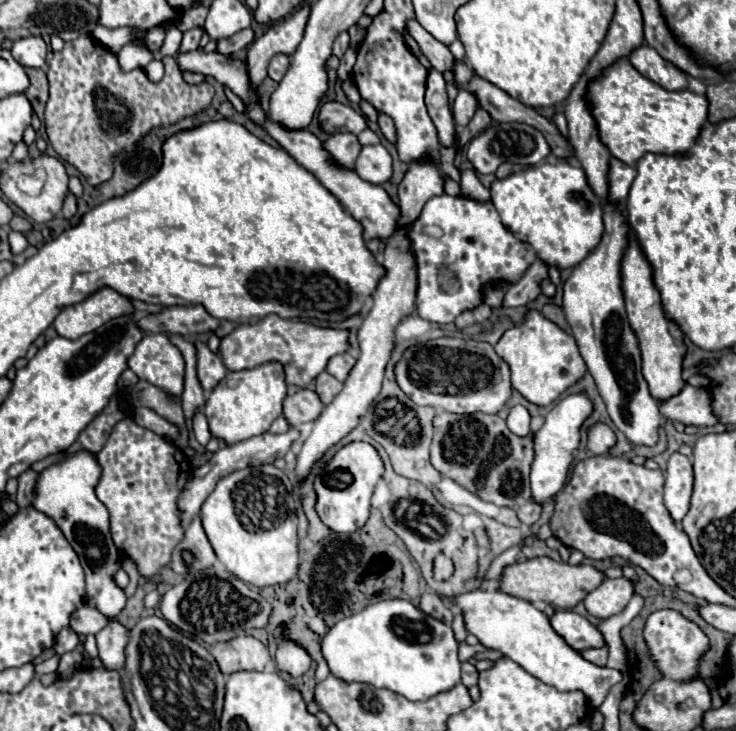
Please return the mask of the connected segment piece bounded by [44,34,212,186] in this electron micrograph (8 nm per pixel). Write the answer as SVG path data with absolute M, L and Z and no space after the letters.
M84 34L76 40L64 42L64 48L60 52L54 52L50 60L48 70L48 102L44 110L44 124L48 140L54 148L54 152L68 164L76 166L76 170L86 178L88 184L98 186L112 178L114 174L114 158L120 152L128 152L136 146L138 140L142 140L148 130L176 124L178 120L186 116L194 116L196 112L204 110L208 106L208 98L212 98L212 86L208 82L200 84L200 92L196 86L196 92L188 88L180 90L178 94L178 68L176 62L170 56L162 58L164 62L164 78L160 82L150 82L146 72L142 68L134 68L130 72L124 72L118 64L118 56L110 52L106 46L102 46L98 40L94 40L90 34Z

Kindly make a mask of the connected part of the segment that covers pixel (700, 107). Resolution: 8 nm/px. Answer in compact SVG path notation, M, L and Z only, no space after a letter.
M624 56L606 66L600 76L588 82L586 102L598 126L600 142L610 154L626 164L636 164L646 152L680 154L692 148L708 118L708 100L690 90L670 92L642 76Z

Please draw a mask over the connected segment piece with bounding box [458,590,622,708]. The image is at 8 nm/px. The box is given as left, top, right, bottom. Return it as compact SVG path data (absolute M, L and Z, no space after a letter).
M476 590L460 594L458 606L462 608L466 630L474 634L486 648L500 650L504 656L520 664L526 672L530 672L544 684L554 686L560 692L580 690L592 708L600 706L608 696L610 688L622 678L618 670L596 666L584 660L578 650L574 650L560 634L554 632L548 616L522 598L510 596L500 590Z

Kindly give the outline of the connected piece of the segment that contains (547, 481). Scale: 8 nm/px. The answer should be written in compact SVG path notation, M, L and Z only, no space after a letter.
M576 392L558 400L558 404L546 414L544 426L534 434L534 462L532 462L530 482L532 482L532 496L536 502L544 502L556 496L556 492L560 492L560 488L564 486L568 470L574 462L574 450L578 450L580 446L580 428L584 420L592 414L592 410L594 404L588 398L588 394Z

